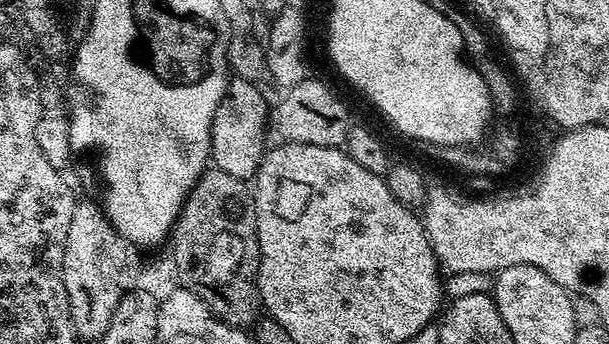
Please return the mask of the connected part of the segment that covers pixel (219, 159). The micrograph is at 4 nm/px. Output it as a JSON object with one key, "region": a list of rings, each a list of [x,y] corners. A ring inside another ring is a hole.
{"region":[[[231,79],[226,96],[212,118],[210,160],[213,167],[224,170],[224,174],[232,174],[232,178],[240,178],[247,182],[253,181],[258,173],[258,166],[262,163],[262,157],[268,148],[268,108],[266,112],[266,96],[262,90],[259,85],[248,80]]]}

